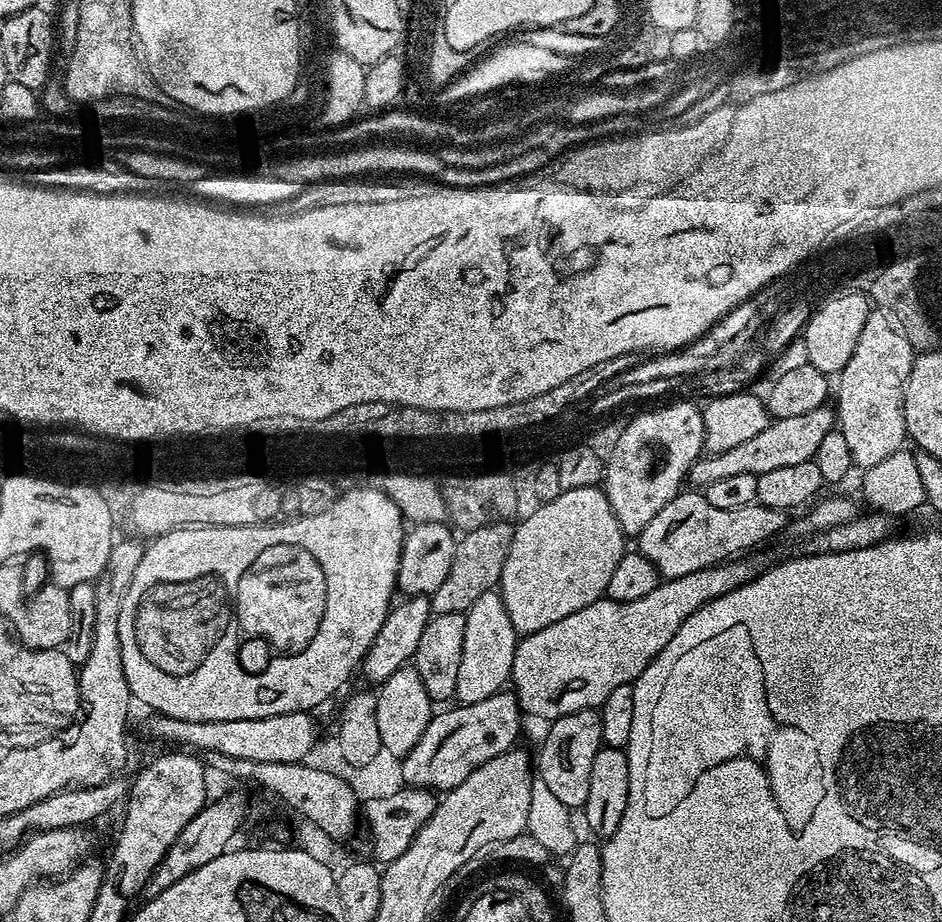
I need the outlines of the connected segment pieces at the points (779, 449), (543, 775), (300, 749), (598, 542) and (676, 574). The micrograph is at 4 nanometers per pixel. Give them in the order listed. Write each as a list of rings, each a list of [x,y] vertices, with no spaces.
[[[832,406],[814,408],[808,414],[798,414],[795,418],[772,420],[766,430],[762,430],[762,434],[754,434],[754,438],[741,442],[733,449],[701,455],[692,464],[691,483],[703,486],[718,482],[718,478],[728,478],[730,474],[754,474],[758,477],[781,466],[794,466],[797,462],[811,460],[826,434],[833,432],[837,424],[836,409]]]
[[[595,708],[578,710],[547,725],[548,733],[540,744],[540,757],[534,760],[538,769],[538,779],[546,782],[551,793],[571,810],[583,809],[587,796],[590,795],[590,769],[594,766],[594,754],[604,744],[602,722],[599,711]]]
[[[291,712],[270,718],[238,718],[230,722],[190,722],[186,718],[156,714],[151,717],[153,720],[148,728],[170,743],[167,745],[187,746],[202,754],[217,752],[229,758],[252,759],[254,762],[298,764],[316,744],[316,724],[310,717],[308,712]]]
[[[603,487],[566,488],[558,498],[541,503],[537,512],[532,512],[519,525],[515,525],[510,550],[502,566],[498,591],[510,614],[510,622],[517,634],[544,630],[554,622],[590,606],[607,593],[608,583],[618,562],[626,551],[626,537],[610,510]]]
[[[681,491],[679,496],[666,502],[638,537],[638,551],[660,571],[664,580],[682,578],[694,574],[694,570],[712,568],[749,553],[788,524],[789,513],[783,508],[771,508],[757,502],[738,506],[738,510],[722,510],[710,506],[699,491],[688,491]]]

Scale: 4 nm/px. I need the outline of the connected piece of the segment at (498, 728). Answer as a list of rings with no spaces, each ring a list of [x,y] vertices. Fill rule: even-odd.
[[[515,691],[495,692],[482,702],[457,703],[455,707],[437,711],[426,730],[422,730],[422,738],[418,738],[414,750],[402,757],[405,785],[429,790],[456,788],[470,778],[474,769],[490,762],[490,758],[512,751],[520,734],[522,717]]]

